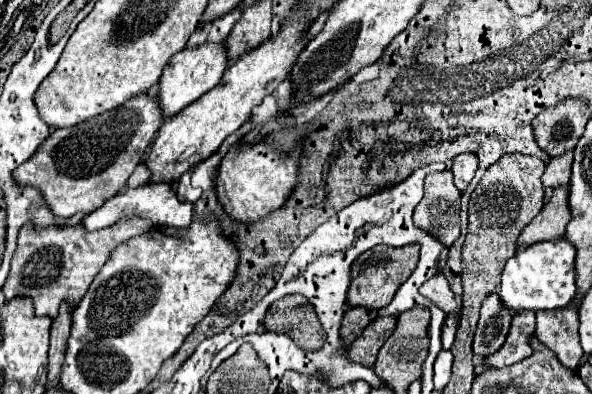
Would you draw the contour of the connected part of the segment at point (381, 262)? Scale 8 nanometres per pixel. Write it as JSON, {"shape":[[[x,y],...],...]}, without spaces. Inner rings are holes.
{"shape":[[[407,244],[401,248],[393,246],[375,246],[367,252],[363,252],[355,262],[353,262],[353,280],[349,286],[349,304],[351,306],[365,306],[369,310],[379,310],[387,306],[399,286],[413,274],[415,266],[419,262],[419,244]]]}

